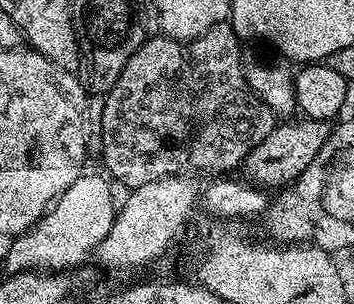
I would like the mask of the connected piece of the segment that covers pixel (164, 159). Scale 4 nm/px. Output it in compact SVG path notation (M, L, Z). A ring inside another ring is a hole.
M230 23L214 25L209 27L201 36L193 38L191 41L174 41L172 37L156 35L148 36L143 44L139 46L125 63L121 75L117 75L117 83L103 97L103 114L99 116L98 128L103 129L103 165L108 169L106 172L112 178L116 177L127 191L144 187L147 183L154 180L161 180L162 177L180 176L180 175L197 175L195 173L215 173L211 175L227 175L230 169L238 170L243 161L261 143L270 133L274 133L277 124L277 115L259 98L255 92L247 85L247 80L243 74L244 54L239 54L239 45L241 38L233 31Z

